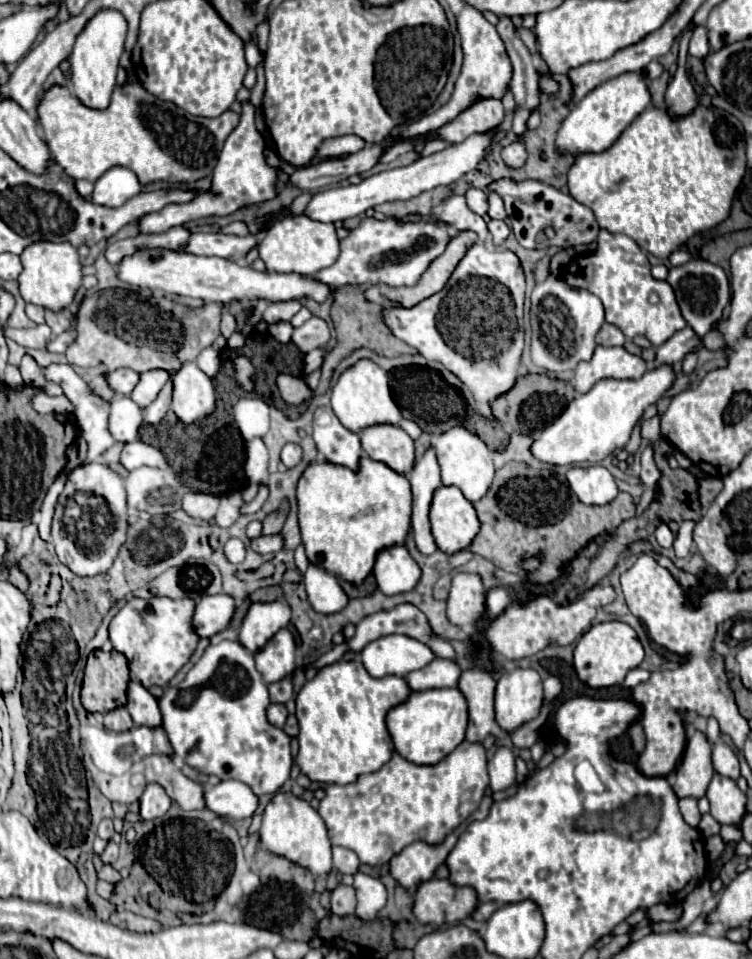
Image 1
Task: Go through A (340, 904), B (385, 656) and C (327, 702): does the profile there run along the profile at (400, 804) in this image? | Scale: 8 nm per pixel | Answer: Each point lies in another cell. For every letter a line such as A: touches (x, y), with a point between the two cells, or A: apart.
A: apart
B: apart
C: touches (362, 774)

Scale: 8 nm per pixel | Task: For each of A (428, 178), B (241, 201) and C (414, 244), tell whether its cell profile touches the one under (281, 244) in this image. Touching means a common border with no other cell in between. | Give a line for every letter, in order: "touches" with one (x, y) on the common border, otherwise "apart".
A: touches (317, 220)
B: apart
C: touches (334, 260)

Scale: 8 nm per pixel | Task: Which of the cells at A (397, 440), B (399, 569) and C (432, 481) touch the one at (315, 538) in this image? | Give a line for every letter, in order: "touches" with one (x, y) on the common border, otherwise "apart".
A: touches (384, 463)
B: touches (383, 550)
C: touches (411, 503)

